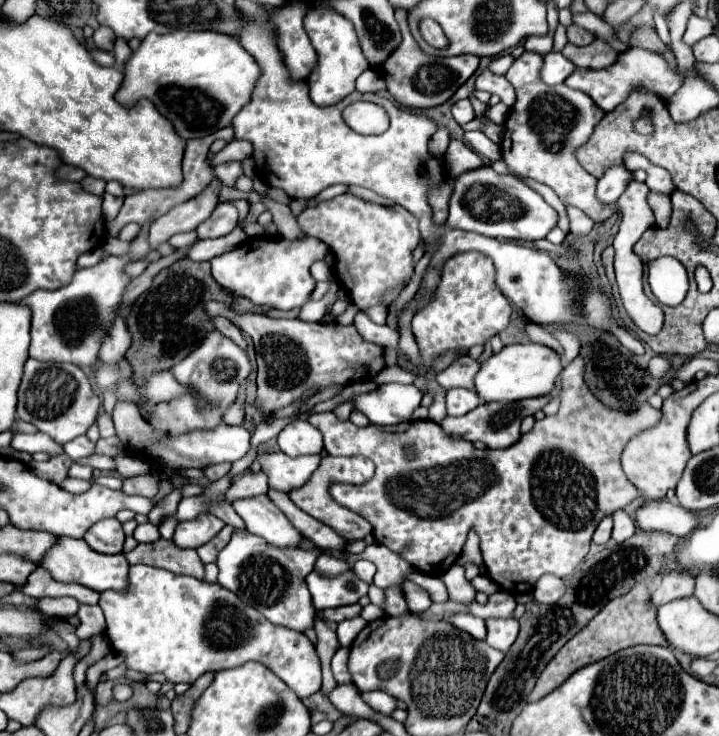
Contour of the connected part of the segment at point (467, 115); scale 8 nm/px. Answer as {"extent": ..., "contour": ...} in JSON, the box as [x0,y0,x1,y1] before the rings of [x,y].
{"extent":[452,99,474,125],"contour":[[[462,99],[462,101],[458,101],[458,103],[452,105],[452,115],[454,115],[454,119],[460,125],[464,125],[464,123],[468,123],[468,121],[474,119],[474,109],[472,109],[472,105],[470,105],[468,99]]]}

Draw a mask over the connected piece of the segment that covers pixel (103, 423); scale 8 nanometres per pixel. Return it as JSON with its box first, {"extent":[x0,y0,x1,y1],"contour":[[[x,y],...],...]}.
{"extent":[97,415,115,437],"contour":[[[102,415],[99,416],[97,419],[97,424],[100,430],[100,436],[110,437],[115,435],[115,428],[111,417],[108,417],[108,415]]]}

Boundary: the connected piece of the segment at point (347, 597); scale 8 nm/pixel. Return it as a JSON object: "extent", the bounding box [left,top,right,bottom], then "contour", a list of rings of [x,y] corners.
{"extent":[306,571,368,611],"contour":[[[312,571],[306,577],[306,583],[308,583],[316,611],[358,603],[358,599],[368,593],[368,585],[360,581],[352,571],[340,577],[332,577],[332,579],[322,577],[320,573]]]}

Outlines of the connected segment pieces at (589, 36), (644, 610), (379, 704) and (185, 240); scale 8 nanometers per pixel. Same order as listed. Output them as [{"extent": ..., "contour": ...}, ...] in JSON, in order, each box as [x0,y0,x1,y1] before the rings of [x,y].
[{"extent":[566,25,594,45],"contour":[[[570,25],[566,31],[568,31],[568,41],[572,45],[588,45],[590,41],[594,41],[594,33],[590,33],[578,25]]]},{"extent":[528,585,668,703],"contour":[[[636,585],[636,589],[628,591],[626,595],[620,595],[612,601],[608,601],[608,605],[604,605],[604,609],[600,609],[600,613],[596,613],[596,617],[592,617],[592,621],[580,631],[576,633],[576,637],[572,637],[558,653],[556,657],[544,667],[544,671],[540,673],[536,687],[532,689],[532,693],[528,695],[528,703],[540,701],[542,697],[546,697],[548,693],[552,693],[556,687],[560,687],[574,671],[578,671],[580,667],[586,667],[590,663],[596,663],[612,653],[618,653],[624,647],[632,647],[632,645],[640,645],[640,643],[650,643],[650,645],[668,645],[664,641],[664,635],[660,635],[658,625],[656,625],[656,609],[648,605],[648,591],[646,585]]]},{"extent":[362,691,396,715],"contour":[[[384,691],[362,693],[362,699],[366,701],[366,705],[370,705],[374,711],[378,711],[382,715],[392,715],[396,711],[396,697],[388,695]]]},{"extent":[170,231,196,249],"contour":[[[188,231],[188,233],[178,233],[174,237],[170,237],[170,245],[174,245],[176,249],[182,249],[182,247],[190,247],[192,243],[196,241],[196,231]]]}]

